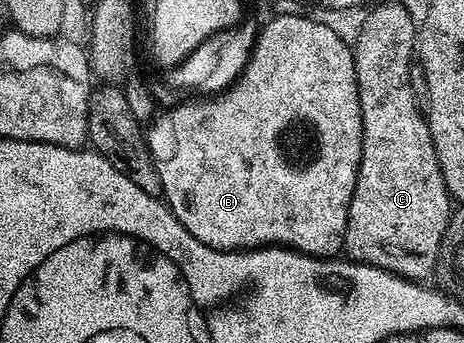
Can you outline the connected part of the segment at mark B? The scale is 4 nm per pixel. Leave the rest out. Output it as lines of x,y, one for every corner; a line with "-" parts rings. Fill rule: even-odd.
278,16
275,20
268,21
266,25
264,23
261,25
258,38
254,44
254,49
238,79
221,94
215,95
213,98
202,98
199,100
202,100
199,104
186,104
184,106
178,104
175,108
168,109
167,112
159,111
157,115
150,120
144,132
146,147
150,150
150,156
154,159
154,165
156,166
158,177
162,183
161,195
164,197
165,203
168,205
170,211
174,213
175,218
178,219
179,222
182,223
182,225
184,225
200,242
204,242
213,248
220,248
223,250
245,250
259,246
285,246
287,248
295,248
298,252
306,252
310,256
325,256
327,258
337,257
344,248
346,223
348,222
348,206
350,205
350,199
354,193
356,178
358,177
358,163
362,157
360,98
358,97
358,83
356,82
356,70
354,69
354,53
351,45
342,41
340,37
336,35
335,31
330,30
328,26
322,25
320,21
310,16

